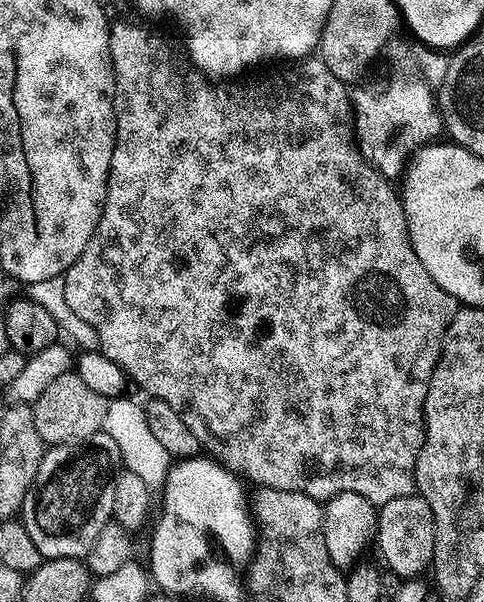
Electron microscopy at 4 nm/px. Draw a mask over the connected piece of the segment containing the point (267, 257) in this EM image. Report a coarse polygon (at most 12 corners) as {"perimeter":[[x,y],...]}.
{"perimeter":[[112,21],[65,301],[256,487],[416,493],[461,304],[308,56]]}

